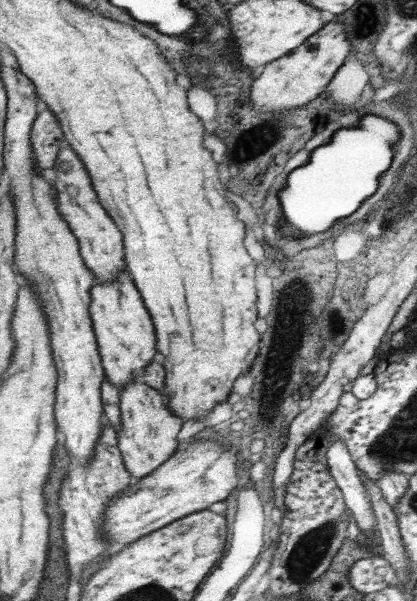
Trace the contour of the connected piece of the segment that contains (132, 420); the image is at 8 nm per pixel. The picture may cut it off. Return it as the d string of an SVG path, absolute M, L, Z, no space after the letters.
M135 380L121 391L120 396L123 428L118 431L119 448L122 450L127 470L131 472L134 480L154 473L178 452L177 434L185 424L185 419L175 415L167 405L164 395L148 385L143 380Z

